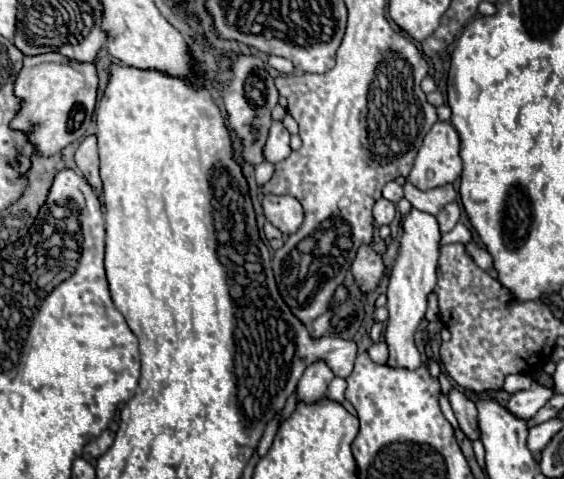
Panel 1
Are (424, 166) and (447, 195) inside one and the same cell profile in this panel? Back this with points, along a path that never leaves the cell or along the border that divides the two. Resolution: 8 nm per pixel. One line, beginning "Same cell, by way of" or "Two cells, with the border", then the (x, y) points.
Two cells, with the border (406, 181), (412, 183), (416, 188), (425, 191), (434, 188), (439, 188), (440, 186), (447, 186), (448, 184), (454, 185)

